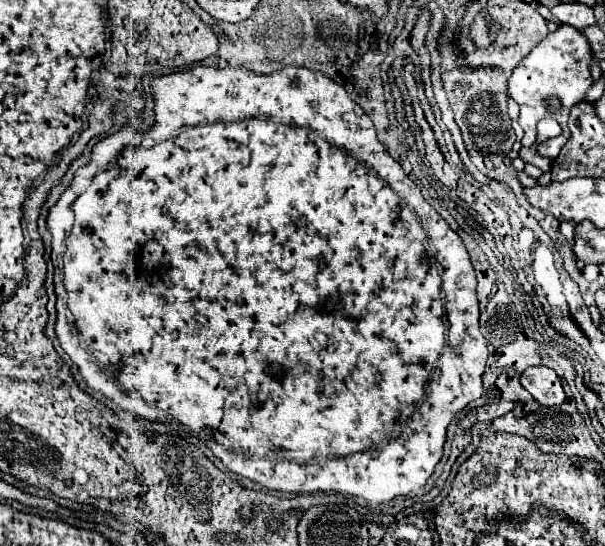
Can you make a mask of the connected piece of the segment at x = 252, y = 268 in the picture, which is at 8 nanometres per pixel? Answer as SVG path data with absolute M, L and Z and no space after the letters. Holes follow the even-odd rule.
M199 65L181 73L157 77L151 81L151 87L153 87L153 99L155 99L155 125L147 129L145 133L139 127L125 125L121 127L119 133L99 141L93 147L91 161L75 173L71 187L65 189L65 193L61 195L57 205L51 207L47 217L47 225L53 235L51 259L55 265L61 263L59 259L65 251L65 239L67 239L67 251L63 255L63 275L65 275L65 289L69 295L69 303L65 293L57 295L57 325L55 325L57 337L65 353L79 365L79 371L85 377L85 381L93 389L99 389L107 399L151 421L157 421L159 417L161 421L165 421L163 411L167 411L169 417L177 419L179 423L191 427L193 431L204 433L208 447L227 465L229 471L233 471L239 477L257 481L267 489L287 491L287 493L337 491L337 493L363 497L371 505L379 505L395 497L420 497L427 494L423 492L427 479L431 477L435 465L443 457L447 425L451 423L457 411L461 411L469 401L479 399L483 393L481 375L485 371L485 361L489 353L487 341L479 333L477 279L461 237L455 231L451 231L447 221L427 203L419 187L405 175L401 165L387 155L365 111L347 95L343 85L331 81L329 77L311 77L309 69L291 67L291 65L271 75L259 75L243 67L213 69L213 67ZM445 311L449 321L449 333L447 333L449 347L445 347L443 322Z

